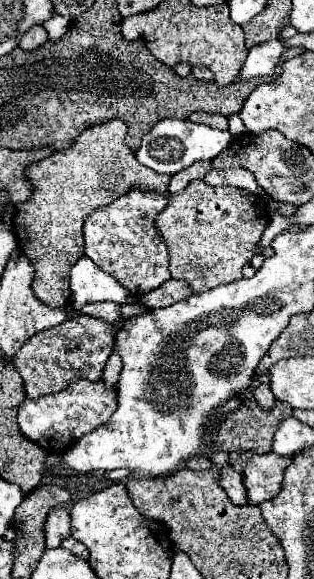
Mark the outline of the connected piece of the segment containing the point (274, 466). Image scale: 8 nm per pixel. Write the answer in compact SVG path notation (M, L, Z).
M277 453L253 455L247 461L247 465L243 469L243 481L245 481L245 489L247 489L247 501L251 505L269 501L279 493L281 477L283 477L289 461L291 461L291 457L283 457Z

